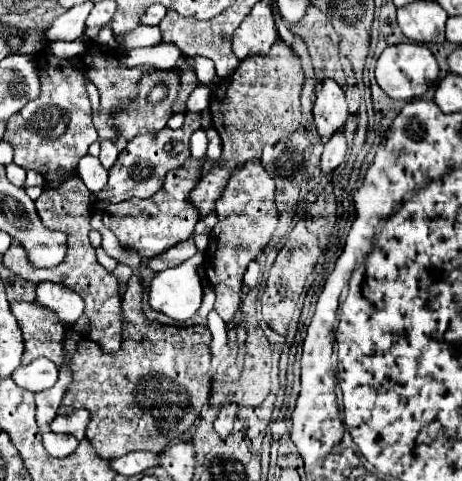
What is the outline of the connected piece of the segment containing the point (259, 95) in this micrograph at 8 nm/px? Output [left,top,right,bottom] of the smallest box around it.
[191,39,303,215]

